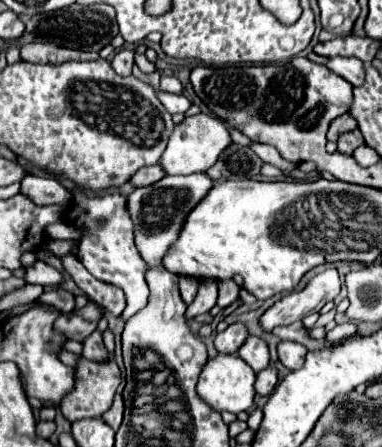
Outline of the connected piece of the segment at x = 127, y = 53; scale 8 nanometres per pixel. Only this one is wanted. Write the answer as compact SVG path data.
M122 48L112 60L112 68L122 76L130 76L134 68L134 54L136 52L132 48Z

